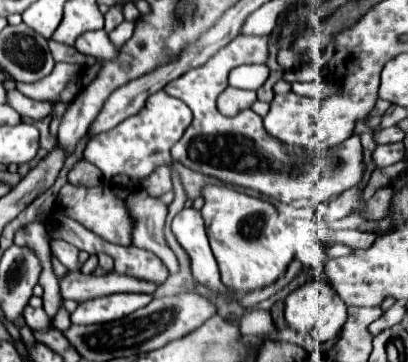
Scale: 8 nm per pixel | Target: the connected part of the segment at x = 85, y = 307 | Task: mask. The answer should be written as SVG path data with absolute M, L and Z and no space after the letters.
M116 293L116 295L96 297L96 299L78 303L70 319L72 323L78 323L78 325L116 321L118 317L126 317L136 309L148 305L150 301L152 301L152 295L140 295L140 293Z

